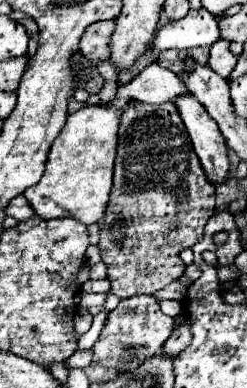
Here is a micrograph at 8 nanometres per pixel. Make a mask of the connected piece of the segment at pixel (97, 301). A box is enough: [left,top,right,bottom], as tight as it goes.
[80,294,106,308]

